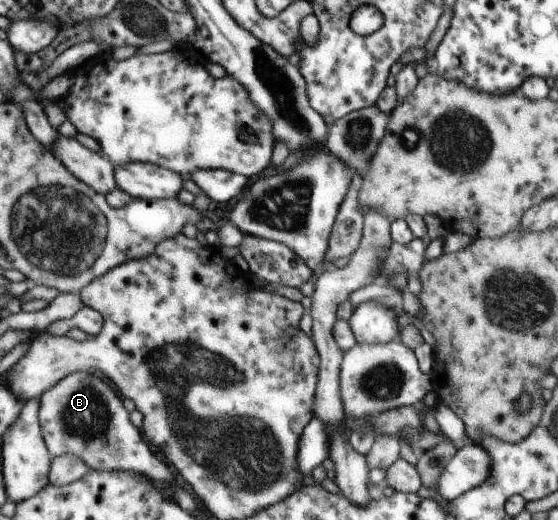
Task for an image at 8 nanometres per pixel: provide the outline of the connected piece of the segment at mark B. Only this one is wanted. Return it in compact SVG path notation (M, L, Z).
M73 372L60 379L38 399L38 424L48 449L54 456L79 456L89 470L126 471L144 477L160 494L176 504L173 498L173 470L149 451L141 435L127 421L127 411L113 391L97 374Z

